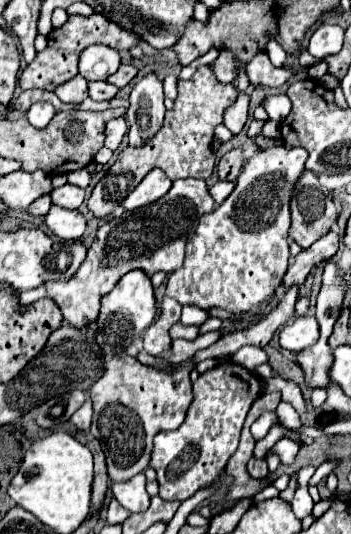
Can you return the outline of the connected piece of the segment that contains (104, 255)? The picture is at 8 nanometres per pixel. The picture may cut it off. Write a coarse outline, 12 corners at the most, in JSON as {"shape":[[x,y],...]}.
{"shape":[[204,180],[100,226],[72,280],[20,292],[52,298],[70,324],[96,322],[102,296],[134,268],[182,266]]}

